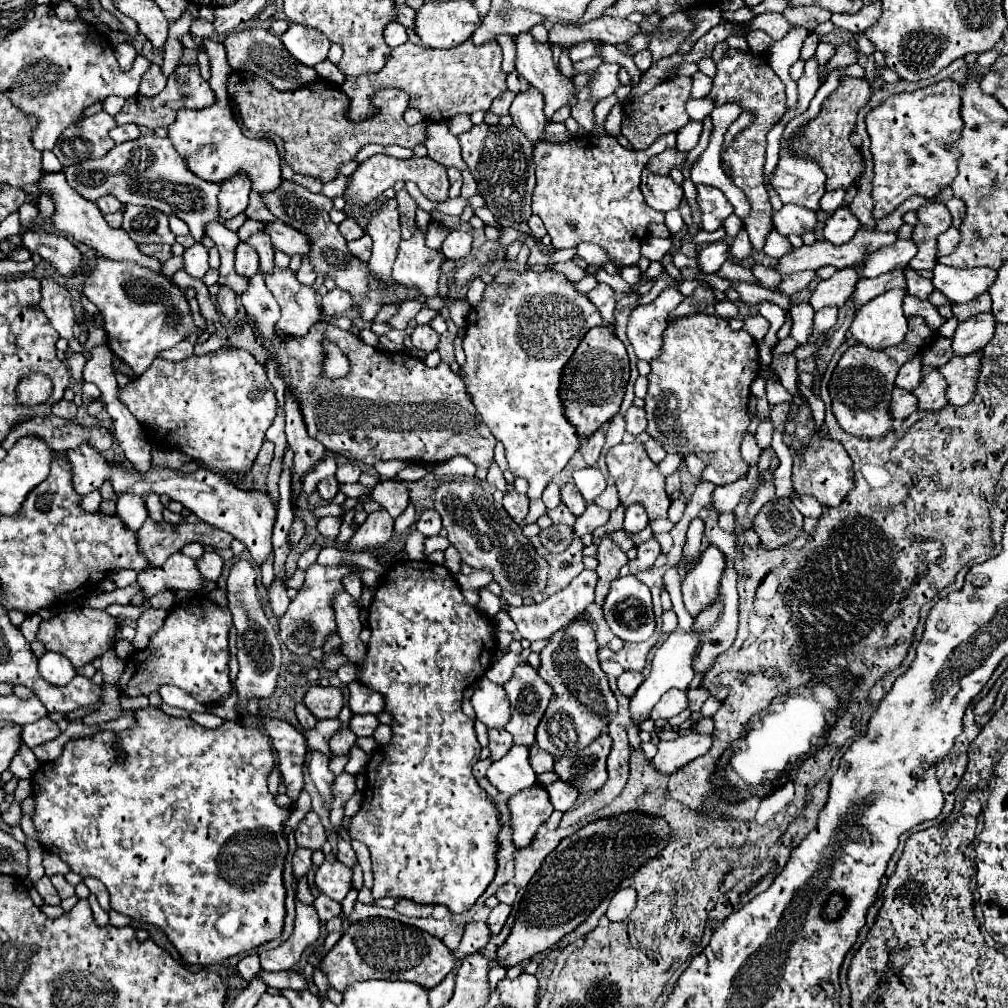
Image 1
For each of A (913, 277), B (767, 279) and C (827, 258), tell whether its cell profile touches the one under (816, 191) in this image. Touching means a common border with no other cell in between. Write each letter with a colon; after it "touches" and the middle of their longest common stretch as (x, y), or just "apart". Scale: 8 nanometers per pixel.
A: apart
B: apart
C: apart

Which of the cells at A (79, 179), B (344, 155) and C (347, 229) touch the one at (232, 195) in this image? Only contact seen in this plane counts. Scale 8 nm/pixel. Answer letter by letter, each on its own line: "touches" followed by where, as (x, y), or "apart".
A: touches (217, 202)
B: apart
C: apart

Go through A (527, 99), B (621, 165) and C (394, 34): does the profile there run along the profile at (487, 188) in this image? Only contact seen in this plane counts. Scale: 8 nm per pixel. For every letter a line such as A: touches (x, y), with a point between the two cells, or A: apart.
A: touches (523, 134)
B: touches (535, 180)
C: apart

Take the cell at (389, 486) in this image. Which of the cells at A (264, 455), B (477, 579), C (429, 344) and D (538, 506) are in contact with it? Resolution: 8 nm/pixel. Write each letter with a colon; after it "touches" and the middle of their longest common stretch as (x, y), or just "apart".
A: apart
B: apart
C: apart
D: apart

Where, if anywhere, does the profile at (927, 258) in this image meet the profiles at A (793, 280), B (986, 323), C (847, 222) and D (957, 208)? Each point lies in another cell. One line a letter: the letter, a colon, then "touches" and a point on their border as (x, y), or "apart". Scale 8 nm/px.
A: apart
B: apart
C: apart
D: touches (948, 210)

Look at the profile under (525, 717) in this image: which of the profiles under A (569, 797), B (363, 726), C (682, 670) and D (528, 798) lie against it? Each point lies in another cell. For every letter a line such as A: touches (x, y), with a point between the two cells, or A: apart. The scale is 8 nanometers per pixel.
A: apart
B: apart
C: apart
D: apart

